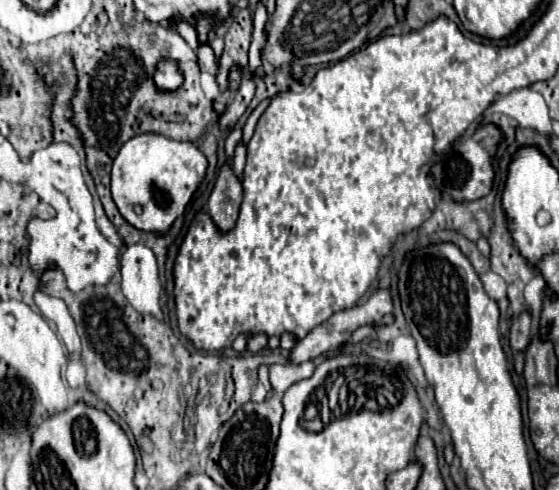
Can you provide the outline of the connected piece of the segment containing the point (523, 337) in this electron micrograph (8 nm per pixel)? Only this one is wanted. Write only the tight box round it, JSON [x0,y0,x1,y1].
[510,312,530,352]

